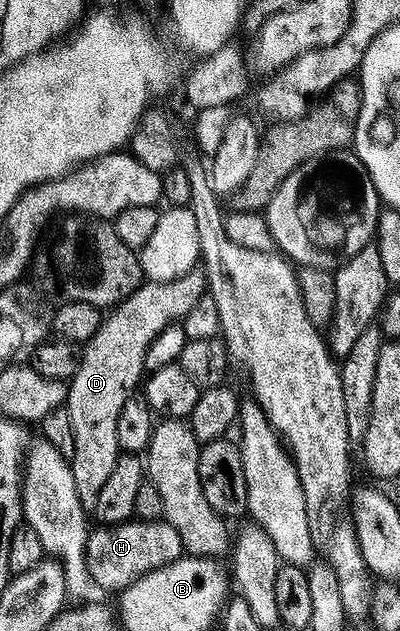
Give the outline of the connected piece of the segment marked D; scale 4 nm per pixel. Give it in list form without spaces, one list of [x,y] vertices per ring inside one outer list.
[[[195,268],[189,270],[183,278],[168,280],[167,282],[151,282],[149,280],[138,286],[128,296],[113,303],[103,313],[100,328],[88,336],[78,347],[78,360],[76,368],[72,368],[72,376],[64,383],[64,405],[68,412],[68,420],[72,420],[74,433],[74,452],[72,465],[74,467],[74,483],[79,499],[92,500],[116,452],[120,448],[116,440],[116,408],[120,405],[120,398],[128,392],[128,388],[139,381],[138,373],[143,373],[146,353],[158,336],[170,326],[181,323],[184,316],[200,300],[200,296],[208,293],[205,269]]]

